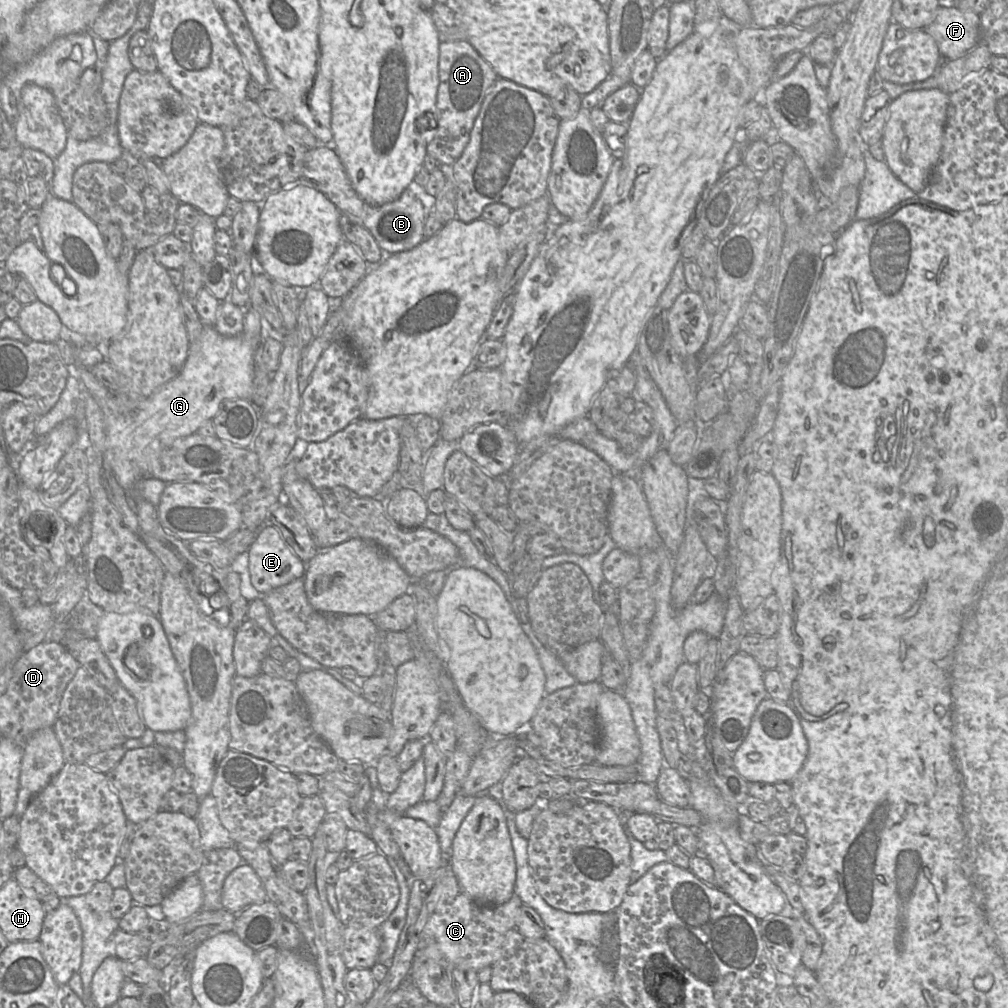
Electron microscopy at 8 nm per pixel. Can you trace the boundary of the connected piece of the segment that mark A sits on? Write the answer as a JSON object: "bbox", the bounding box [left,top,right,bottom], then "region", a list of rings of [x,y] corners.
{"bbox":[427,40,498,166],"region":[[[466,40],[440,43],[438,62],[439,86],[435,106],[437,129],[427,145],[427,154],[436,159],[440,166],[452,166],[463,153],[481,105],[498,76],[492,67]]]}

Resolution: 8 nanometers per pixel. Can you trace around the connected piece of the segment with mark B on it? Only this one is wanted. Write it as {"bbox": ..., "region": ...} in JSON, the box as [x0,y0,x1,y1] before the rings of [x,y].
{"bbox":[300,144,427,255],"region":[[[332,144],[307,150],[300,179],[304,179],[325,194],[341,213],[368,229],[384,254],[393,255],[413,249],[425,240],[424,227],[427,213],[421,200],[410,189],[406,189],[392,202],[380,206],[368,204],[353,189]]]}

